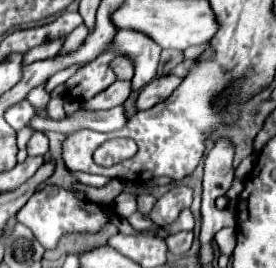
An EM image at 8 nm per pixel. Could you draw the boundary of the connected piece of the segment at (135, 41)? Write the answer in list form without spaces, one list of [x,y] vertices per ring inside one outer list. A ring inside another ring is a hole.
[[[122,29],[118,31],[110,49],[116,49],[118,53],[134,61],[136,75],[131,81],[132,91],[138,93],[142,85],[148,85],[156,77],[156,67],[162,49],[160,45],[154,45],[154,41],[150,41],[150,37],[146,37],[144,33],[138,33],[134,29]]]

